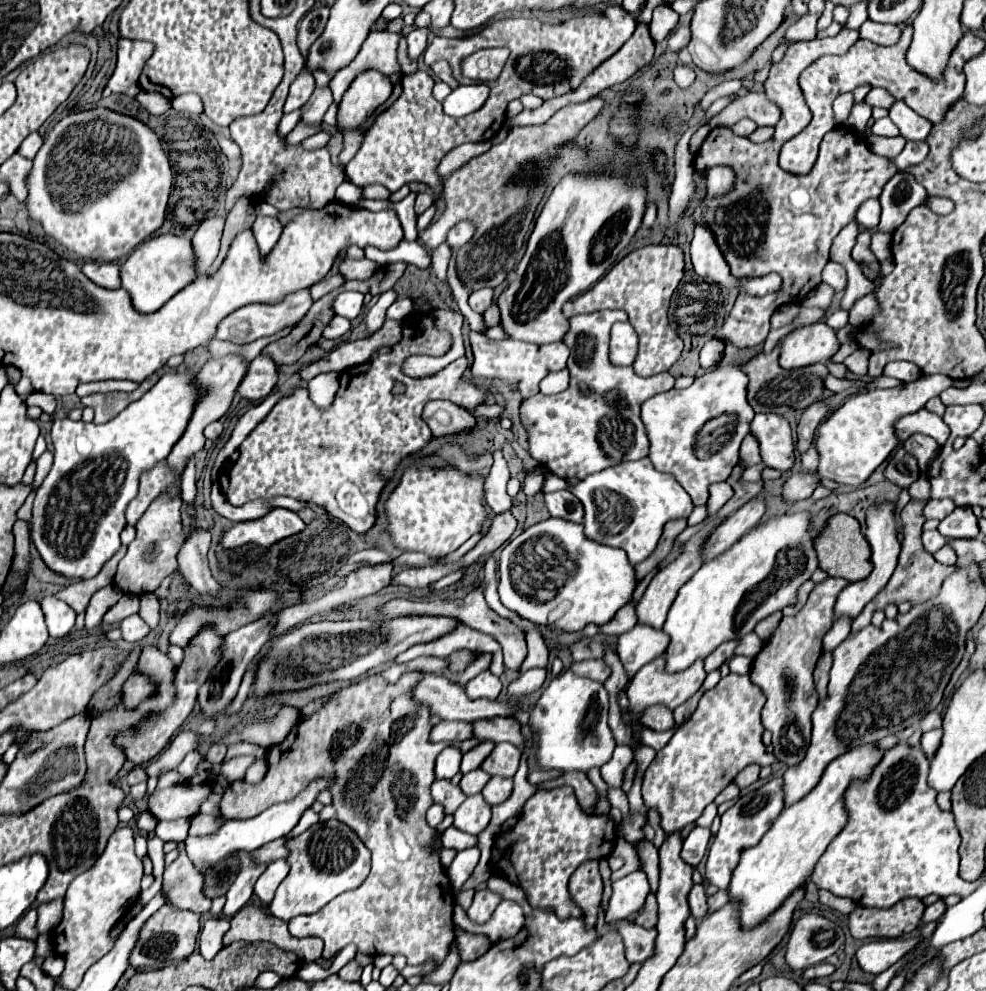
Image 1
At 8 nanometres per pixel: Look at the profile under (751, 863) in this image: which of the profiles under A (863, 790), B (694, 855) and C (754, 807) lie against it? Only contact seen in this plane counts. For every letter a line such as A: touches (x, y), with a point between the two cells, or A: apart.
A: touches (846, 812)
B: apart
C: touches (753, 846)

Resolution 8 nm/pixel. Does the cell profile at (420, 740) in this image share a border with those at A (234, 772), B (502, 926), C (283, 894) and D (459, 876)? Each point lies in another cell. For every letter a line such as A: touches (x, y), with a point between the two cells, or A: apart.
A: touches (236, 779)
B: touches (452, 915)
C: touches (347, 890)
D: touches (449, 880)

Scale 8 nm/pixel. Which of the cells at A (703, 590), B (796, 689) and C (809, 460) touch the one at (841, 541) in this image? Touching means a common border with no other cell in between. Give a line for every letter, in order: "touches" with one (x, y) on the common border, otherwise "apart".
A: touches (816, 551)
B: touches (839, 578)
C: apart

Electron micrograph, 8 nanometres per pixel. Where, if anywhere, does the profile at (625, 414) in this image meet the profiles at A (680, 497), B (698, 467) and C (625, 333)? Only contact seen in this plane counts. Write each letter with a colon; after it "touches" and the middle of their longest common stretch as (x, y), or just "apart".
A: touches (611, 466)
B: touches (643, 422)
C: touches (609, 346)

